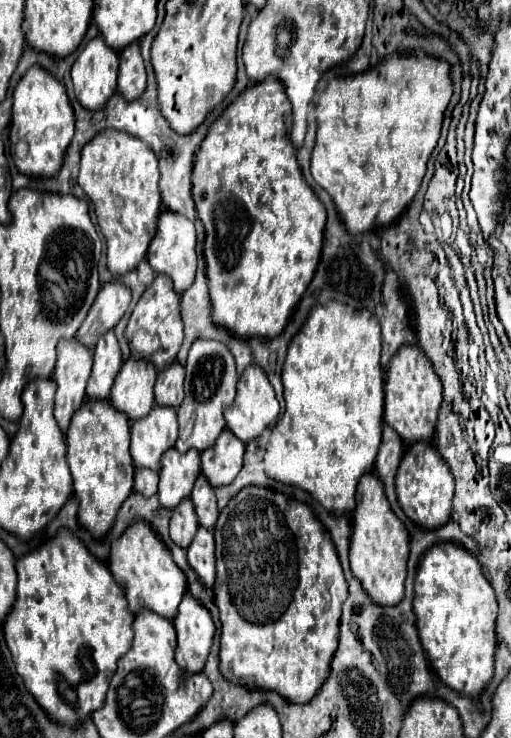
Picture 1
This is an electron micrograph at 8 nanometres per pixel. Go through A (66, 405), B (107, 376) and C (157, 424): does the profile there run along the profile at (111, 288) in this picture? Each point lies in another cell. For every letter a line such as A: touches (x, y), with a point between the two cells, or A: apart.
A: touches (83, 344)
B: touches (101, 336)
C: apart

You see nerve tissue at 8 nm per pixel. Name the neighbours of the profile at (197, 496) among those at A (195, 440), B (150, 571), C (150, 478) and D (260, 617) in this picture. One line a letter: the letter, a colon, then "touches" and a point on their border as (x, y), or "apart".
A: apart
B: apart
C: apart
D: touches (215, 521)

